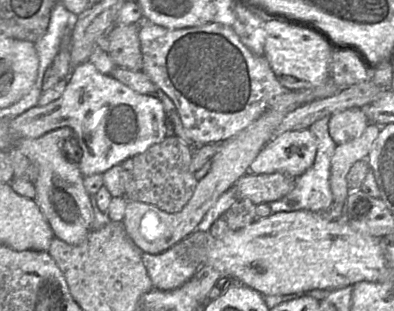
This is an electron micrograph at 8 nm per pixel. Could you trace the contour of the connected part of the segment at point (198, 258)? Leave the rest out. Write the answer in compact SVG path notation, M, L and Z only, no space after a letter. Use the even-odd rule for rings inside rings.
M197 230L159 254L143 252L129 241L142 257L152 288L170 291L195 275L205 261L213 238L208 231Z

